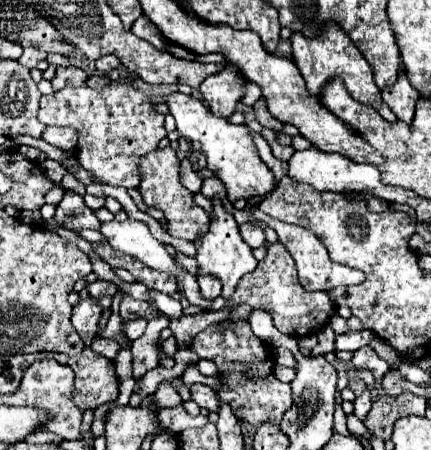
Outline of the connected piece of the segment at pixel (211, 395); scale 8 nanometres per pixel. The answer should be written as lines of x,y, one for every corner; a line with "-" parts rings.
193,383
193,385
189,387
189,391
191,391
191,399
193,399
201,409
217,411
217,401
219,401
219,397
217,397
217,393
215,393
211,387
201,385
201,383

